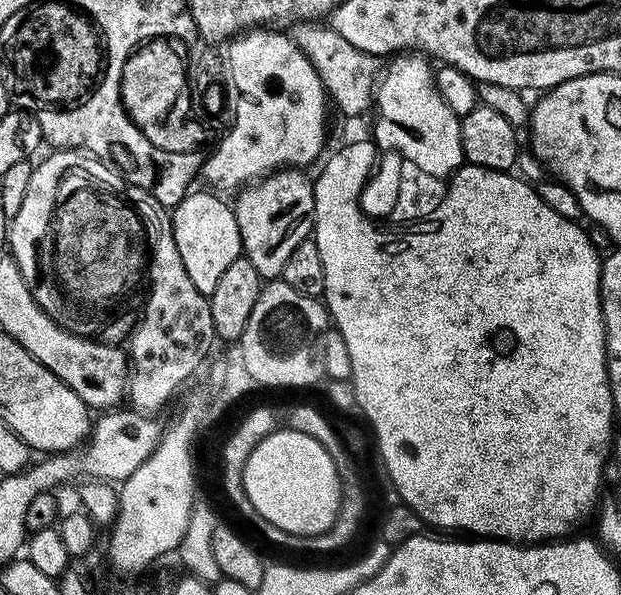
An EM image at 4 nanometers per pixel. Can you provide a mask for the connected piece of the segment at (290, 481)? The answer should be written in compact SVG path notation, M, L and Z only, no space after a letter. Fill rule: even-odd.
M281 429L277 434L270 435L249 457L249 465L243 474L243 484L249 493L249 501L277 529L281 529L288 535L295 535L300 540L312 539L318 535L324 535L333 529L333 525L339 519L339 510L343 507L345 498L345 486L341 480L341 472L335 459L326 448L313 436L307 436L305 432L297 432L292 429Z

